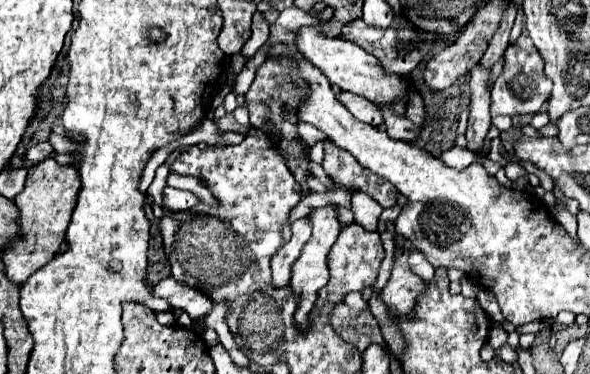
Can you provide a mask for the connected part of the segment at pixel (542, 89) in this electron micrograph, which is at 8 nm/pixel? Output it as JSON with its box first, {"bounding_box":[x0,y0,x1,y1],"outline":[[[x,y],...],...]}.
{"bounding_box":[490,33,552,117],"outline":[[[522,33],[518,37],[518,41],[508,45],[508,49],[504,53],[502,75],[496,79],[496,83],[492,87],[490,113],[492,113],[492,117],[496,117],[496,115],[514,117],[514,115],[524,115],[524,113],[534,115],[550,99],[550,93],[552,93],[552,81],[544,75],[544,59],[538,53],[538,49],[534,47],[534,43],[530,41],[530,37],[526,33]]]}

